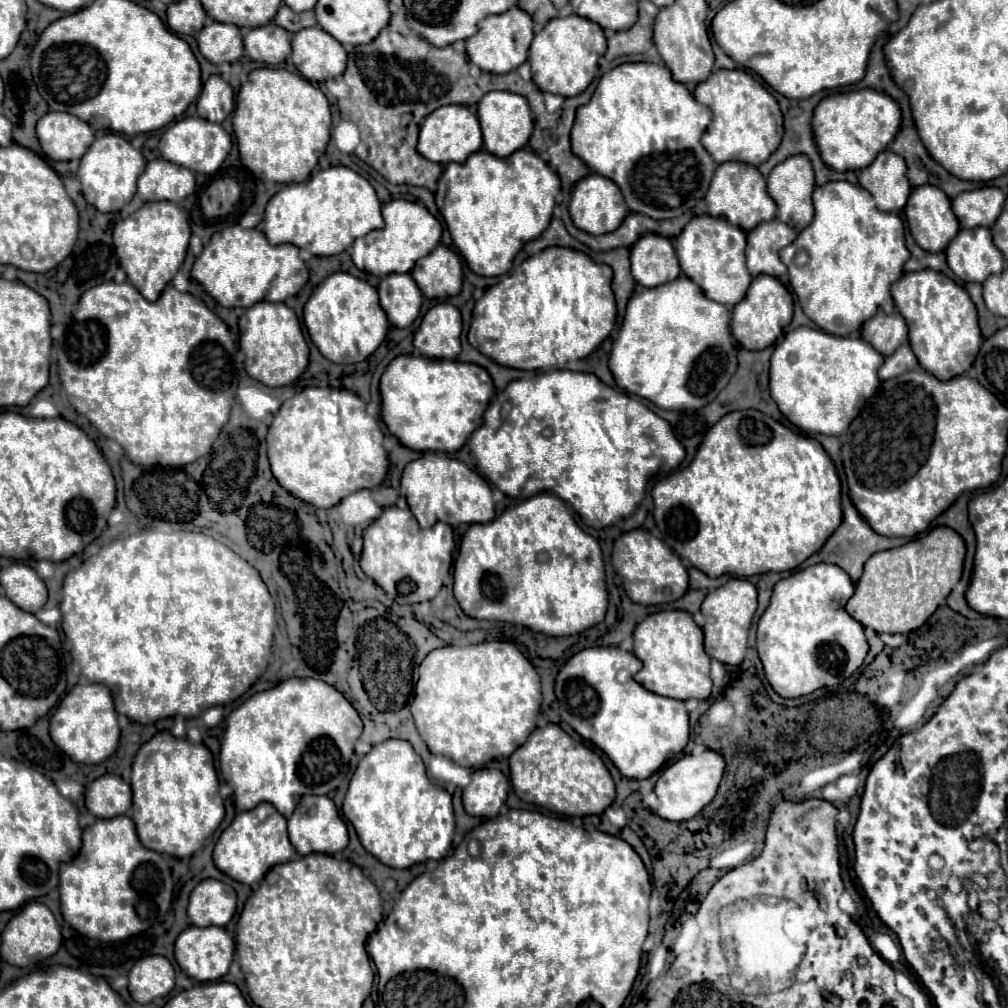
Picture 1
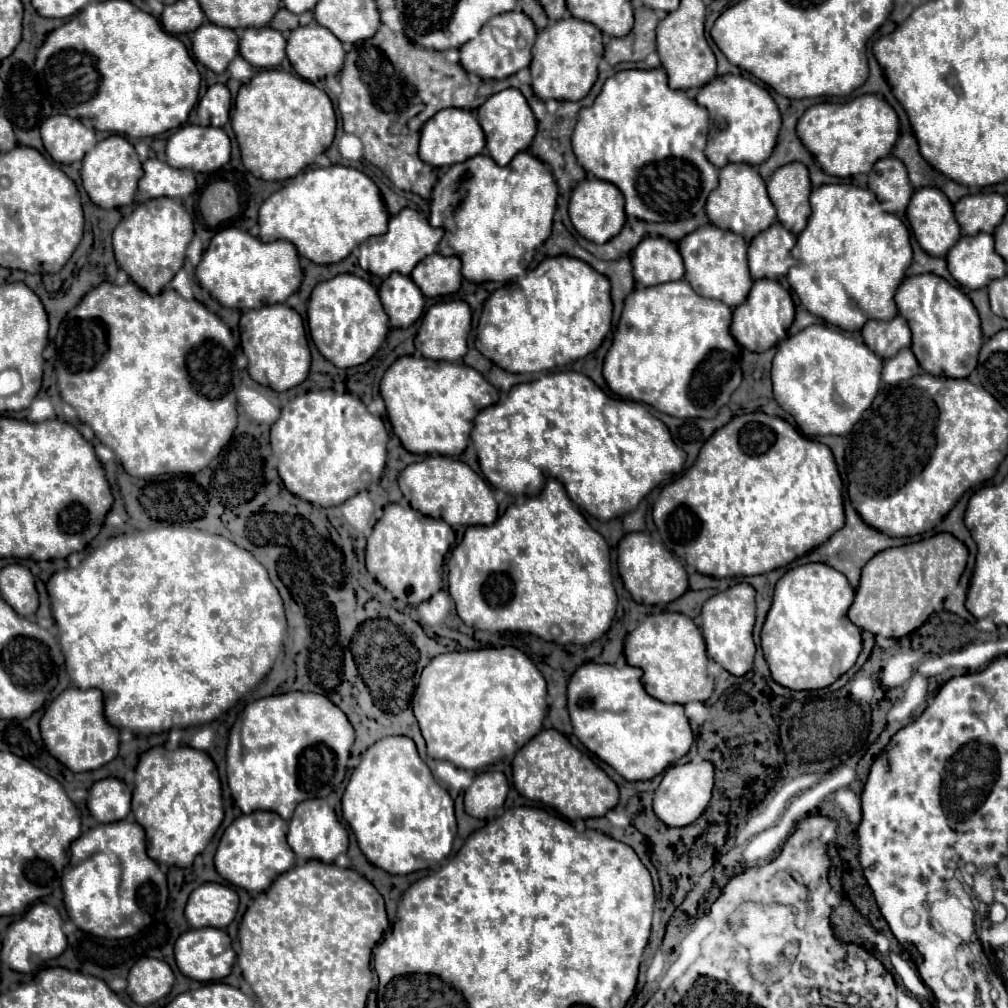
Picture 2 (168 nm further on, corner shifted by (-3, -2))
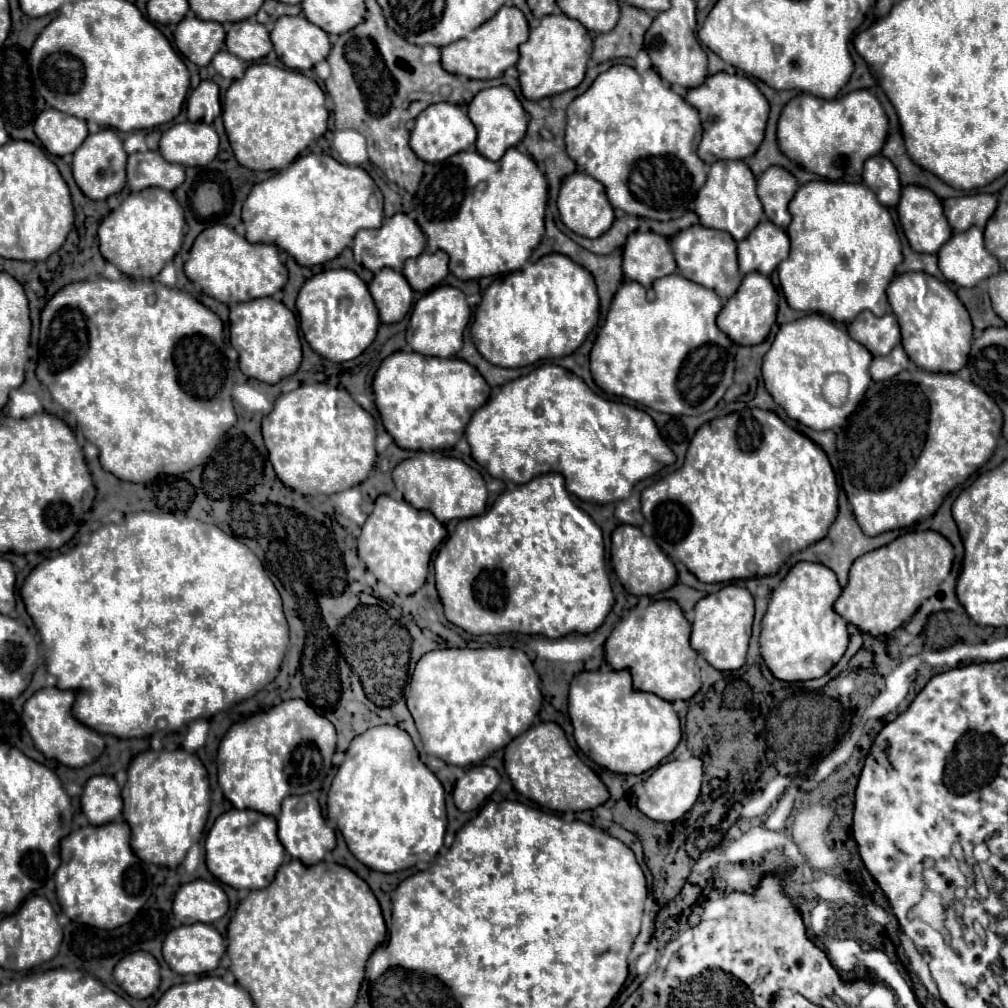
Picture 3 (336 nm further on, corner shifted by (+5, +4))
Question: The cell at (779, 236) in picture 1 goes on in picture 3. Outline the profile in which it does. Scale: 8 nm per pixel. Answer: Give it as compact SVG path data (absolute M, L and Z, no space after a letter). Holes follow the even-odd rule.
M764 219L744 241L738 243L740 271L742 275L752 271L770 275L778 267L778 263L788 257L788 253L790 241L786 231Z

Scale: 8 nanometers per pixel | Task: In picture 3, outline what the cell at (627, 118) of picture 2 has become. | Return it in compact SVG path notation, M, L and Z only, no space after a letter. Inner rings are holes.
M628 65L610 67L594 79L586 93L568 105L566 115L568 123L564 143L568 155L606 187L608 201L614 209L658 221L676 219L694 209L696 193L706 181L704 161L696 155L702 137L700 117L698 111L676 95L654 69L638 73Z

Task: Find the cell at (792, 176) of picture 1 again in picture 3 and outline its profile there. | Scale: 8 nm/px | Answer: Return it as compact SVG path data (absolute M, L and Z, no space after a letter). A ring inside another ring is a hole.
M768 167L758 177L758 197L764 205L764 213L780 229L786 229L790 225L792 217L788 213L788 203L792 201L796 189L796 177L784 167Z

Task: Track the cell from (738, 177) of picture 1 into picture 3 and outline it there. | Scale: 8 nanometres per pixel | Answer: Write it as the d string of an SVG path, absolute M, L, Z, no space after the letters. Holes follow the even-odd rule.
M716 161L710 165L708 179L700 189L694 211L700 223L710 229L728 231L736 241L742 241L762 219L764 209L756 195L756 179L744 161Z

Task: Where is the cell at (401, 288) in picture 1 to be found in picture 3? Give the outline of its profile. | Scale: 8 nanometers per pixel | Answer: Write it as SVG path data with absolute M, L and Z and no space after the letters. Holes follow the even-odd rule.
M378 271L370 283L370 293L376 301L382 323L398 323L412 309L414 291L400 271Z

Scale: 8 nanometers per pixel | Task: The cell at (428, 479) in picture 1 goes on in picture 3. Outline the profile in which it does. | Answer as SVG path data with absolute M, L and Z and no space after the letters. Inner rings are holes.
M420 451L414 457L398 463L394 467L392 479L398 487L398 491L402 491L404 499L412 507L434 513L440 523L448 523L452 519L476 517L486 511L488 491L486 491L484 479L476 469L468 467L460 459L444 457L442 453L436 453L436 451L432 451L432 453Z

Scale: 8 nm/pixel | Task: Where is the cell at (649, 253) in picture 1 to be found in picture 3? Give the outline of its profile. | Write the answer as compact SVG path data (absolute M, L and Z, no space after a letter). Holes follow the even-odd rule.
M652 231L630 233L624 245L622 269L628 281L638 281L644 287L652 285L652 281L660 277L674 273L676 261L668 239Z

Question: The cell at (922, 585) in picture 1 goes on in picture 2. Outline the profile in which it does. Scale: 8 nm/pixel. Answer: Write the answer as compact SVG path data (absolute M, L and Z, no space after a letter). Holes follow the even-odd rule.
M938 533L918 543L886 549L876 553L862 569L860 585L856 587L854 603L848 609L848 619L882 637L904 637L918 629L932 611L948 597L956 587L968 559L968 549L962 541L950 533Z

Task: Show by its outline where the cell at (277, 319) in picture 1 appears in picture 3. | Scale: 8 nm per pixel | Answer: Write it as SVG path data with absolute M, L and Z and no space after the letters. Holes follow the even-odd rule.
M260 297L238 303L230 309L230 343L238 351L240 371L264 383L278 383L296 373L302 361L302 347L298 335L298 321L294 313L272 297Z

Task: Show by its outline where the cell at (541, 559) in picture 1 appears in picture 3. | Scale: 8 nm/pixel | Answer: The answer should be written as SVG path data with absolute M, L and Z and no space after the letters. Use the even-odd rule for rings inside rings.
M546 473L546 475L534 477L530 483L520 485L514 491L502 493L484 515L462 519L456 525L456 531L448 537L448 541L436 553L434 575L436 575L436 589L438 589L438 595L442 599L446 619L450 623L454 623L456 627L472 633L472 635L484 635L484 633L496 635L496 633L512 633L512 631L514 633L526 633L526 635L544 635L548 639L560 639L560 637L566 637L566 635L572 635L572 633L588 635L604 623L606 615L610 613L610 609L614 605L610 579L608 579L608 573L606 573L606 567L604 567L602 531L586 511L582 511L580 507L576 507L572 503L572 499L570 499L570 495L564 487L564 477L560 477L560 473Z

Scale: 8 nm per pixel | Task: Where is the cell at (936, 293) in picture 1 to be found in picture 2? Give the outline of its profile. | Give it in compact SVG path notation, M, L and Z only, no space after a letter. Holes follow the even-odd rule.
M926 273L906 277L894 297L898 313L908 321L912 331L912 351L920 367L936 377L968 377L982 347L980 317L972 301L946 279Z

